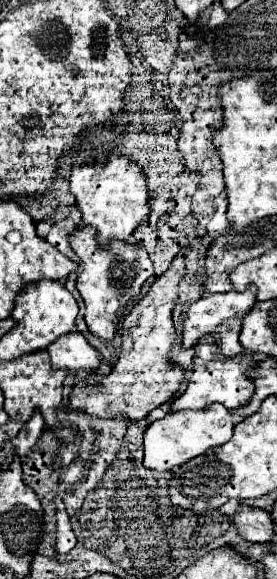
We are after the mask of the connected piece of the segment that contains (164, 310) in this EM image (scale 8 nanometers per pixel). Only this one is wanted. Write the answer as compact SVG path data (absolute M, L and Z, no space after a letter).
M164 272L150 286L150 292L130 310L122 324L122 352L112 372L102 380L80 380L70 392L68 410L78 410L96 418L142 420L150 414L150 410L174 398L184 380L184 370L168 362L168 352L176 340L170 316L178 298L178 284L182 276L184 272Z

